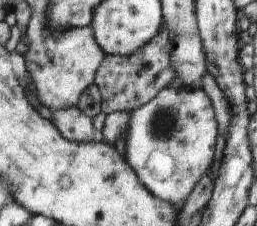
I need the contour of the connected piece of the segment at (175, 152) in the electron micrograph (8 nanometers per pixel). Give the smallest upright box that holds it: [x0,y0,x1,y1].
[124,86,218,210]

